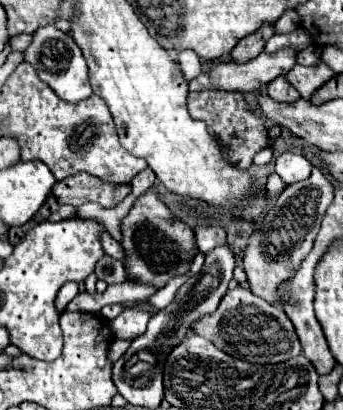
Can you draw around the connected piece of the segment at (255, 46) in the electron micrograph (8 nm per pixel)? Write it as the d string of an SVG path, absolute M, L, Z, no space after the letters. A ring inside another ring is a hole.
M266 24L266 26L264 26L262 30L258 30L256 34L250 34L250 36L246 36L246 38L242 38L242 40L236 44L236 48L232 50L232 54L230 54L232 62L248 62L248 60L256 58L256 56L264 50L266 40L272 38L272 36L274 36L274 28Z

